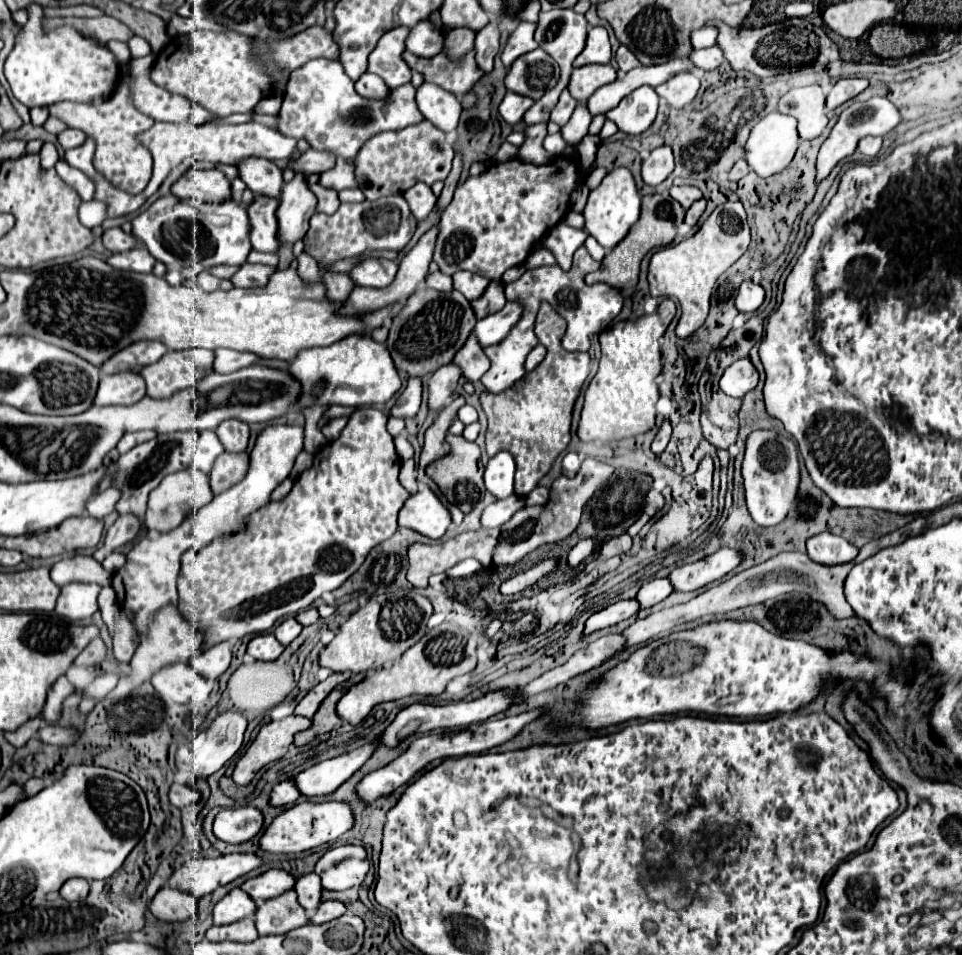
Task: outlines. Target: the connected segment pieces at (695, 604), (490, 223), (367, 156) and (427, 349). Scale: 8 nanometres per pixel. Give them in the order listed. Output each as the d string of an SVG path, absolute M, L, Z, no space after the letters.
M898 531L894 533L888 533L880 539L874 539L870 543L866 543L856 559L848 561L848 563L842 563L842 565L822 565L822 563L816 563L812 561L806 553L780 553L756 567L750 567L742 573L736 573L732 575L730 579L722 581L720 585L700 593L698 597L690 599L688 603L682 603L682 605L674 605L670 609L662 609L658 613L652 613L648 615L646 619L638 619L634 625L630 625L624 635L626 635L626 647L632 647L632 645L638 645L638 643L644 643L644 641L652 641L656 635L662 635L662 633L668 633L672 631L674 627L682 625L682 623L688 623L688 621L694 621L694 619L700 619L704 615L716 615L716 613L728 613L728 611L734 611L734 609L740 609L740 607L746 607L746 605L754 605L754 603L762 603L766 599L774 599L782 593L792 593L792 591L802 591L802 593L808 593L810 597L822 601L830 613L834 613L834 617L852 617L854 611L850 609L850 605L846 603L844 599L844 593L842 593L842 581L846 579L846 573L860 561L876 555L880 549L884 547L892 547L892 545L898 545Z
M556 157L550 165L530 165L520 159L492 165L478 177L456 187L452 203L440 219L434 261L446 275L472 271L498 281L510 267L522 265L534 245L568 213L570 193L582 181L572 157Z
M420 121L400 131L378 133L364 143L358 155L352 159L354 177L358 181L360 191L368 201L376 201L388 195L402 195L418 181L426 185L434 185L436 181L444 181L452 169L454 149L446 139L446 133L430 125L430 121Z
M422 289L410 295L406 307L394 317L386 347L394 359L396 369L406 371L412 377L422 377L434 373L438 367L448 365L456 351L470 337L476 317L470 309L470 301L462 293L438 293L434 289Z

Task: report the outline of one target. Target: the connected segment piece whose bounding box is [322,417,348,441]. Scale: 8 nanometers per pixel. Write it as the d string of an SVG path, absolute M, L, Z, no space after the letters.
M340 417L340 419L334 419L334 421L330 421L330 423L328 423L328 425L322 429L324 437L326 437L328 441L336 439L336 437L342 433L342 429L346 427L346 421L348 421L348 417Z

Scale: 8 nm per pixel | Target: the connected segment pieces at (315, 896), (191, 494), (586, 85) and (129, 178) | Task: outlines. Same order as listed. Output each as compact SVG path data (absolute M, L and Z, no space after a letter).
M316 873L302 875L300 879L296 879L294 889L298 893L298 903L306 909L308 915L312 915L314 909L320 905L320 891L322 891L320 877Z
M184 469L184 471L172 473L170 477L162 479L162 485L158 485L158 489L154 489L154 493L150 493L144 523L148 529L172 531L186 519L186 511L200 509L210 499L212 499L212 491L210 491L206 473L198 473L196 469Z
M586 65L586 67L572 71L568 91L572 97L576 97L580 103L584 103L598 87L616 81L616 77L618 75L612 65Z
M126 77L118 86L114 97L100 105L82 105L82 103L58 103L48 107L52 117L62 119L68 127L82 129L90 137L96 139L96 155L94 165L104 173L114 185L126 189L128 193L142 193L152 175L152 155L138 141L138 135L148 131L154 125L154 119L140 113L130 97L131 79Z

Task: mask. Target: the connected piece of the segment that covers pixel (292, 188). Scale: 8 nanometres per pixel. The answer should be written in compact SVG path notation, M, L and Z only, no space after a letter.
M296 173L294 179L282 187L278 207L278 239L282 243L296 243L306 235L308 221L316 213L316 203L304 173Z

